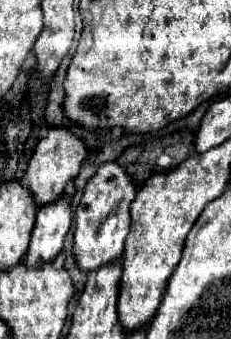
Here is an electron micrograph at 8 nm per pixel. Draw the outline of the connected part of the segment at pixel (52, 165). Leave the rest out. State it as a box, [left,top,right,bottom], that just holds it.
[26,128,86,208]

